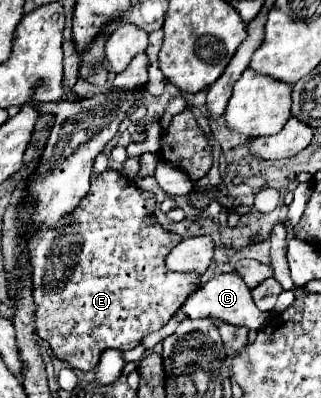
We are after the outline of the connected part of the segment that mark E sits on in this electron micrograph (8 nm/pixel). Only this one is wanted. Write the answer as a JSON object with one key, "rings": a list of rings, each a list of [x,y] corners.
{"rings":[[[116,169],[94,173],[88,195],[74,211],[74,225],[70,223],[70,215],[56,227],[40,225],[36,239],[28,249],[30,263],[34,267],[32,293],[36,303],[36,333],[48,341],[56,359],[86,373],[98,365],[104,349],[112,347],[130,351],[140,345],[146,335],[162,329],[184,305],[188,295],[200,287],[200,277],[192,273],[176,273],[166,267],[166,255],[182,241],[182,237],[164,231],[160,223],[146,223],[146,217],[156,211],[156,195],[136,187]]]}

